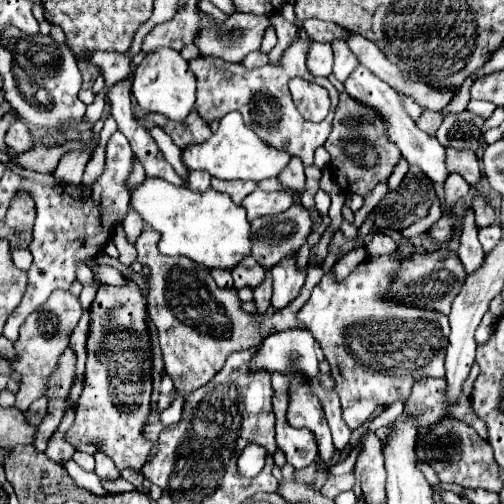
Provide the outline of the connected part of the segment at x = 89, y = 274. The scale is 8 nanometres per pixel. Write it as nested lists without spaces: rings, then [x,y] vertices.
[[[86,264],[78,265],[78,272],[76,272],[76,276],[78,276],[78,282],[80,282],[82,286],[94,286],[96,290],[100,288],[100,282],[96,280],[94,272],[92,272]]]

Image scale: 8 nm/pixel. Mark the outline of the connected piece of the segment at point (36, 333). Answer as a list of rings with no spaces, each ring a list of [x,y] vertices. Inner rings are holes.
[[[56,290],[38,312],[28,316],[24,328],[20,328],[20,336],[14,342],[16,358],[10,360],[10,368],[20,376],[20,390],[16,394],[16,408],[20,412],[28,410],[34,400],[46,396],[48,380],[56,372],[58,360],[66,350],[70,342],[70,334],[76,328],[80,316],[82,316],[82,306],[78,298],[74,298],[70,292]]]

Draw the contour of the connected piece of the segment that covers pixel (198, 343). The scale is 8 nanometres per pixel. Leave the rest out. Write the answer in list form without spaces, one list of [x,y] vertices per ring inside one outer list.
[[[144,228],[140,238],[136,240],[136,250],[138,250],[138,262],[150,266],[152,274],[148,280],[150,286],[150,296],[148,296],[148,312],[152,322],[158,328],[160,336],[160,348],[164,354],[164,368],[172,376],[174,386],[180,388],[180,392],[190,394],[196,388],[204,386],[214,378],[214,374],[224,366],[226,358],[232,352],[238,350],[248,350],[258,346],[266,336],[272,334],[272,330],[286,330],[286,328],[296,328],[296,312],[300,310],[302,304],[298,300],[292,300],[282,312],[274,312],[274,316],[256,316],[248,314],[242,310],[242,300],[238,298],[238,290],[232,288],[220,288],[216,286],[214,278],[210,276],[208,268],[200,268],[200,264],[188,260],[186,256],[164,256],[158,252],[158,240],[160,234],[152,228]]]

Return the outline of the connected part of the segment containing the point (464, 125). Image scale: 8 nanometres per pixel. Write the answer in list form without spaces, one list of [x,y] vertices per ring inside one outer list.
[[[462,110],[458,114],[448,114],[442,126],[438,128],[436,138],[444,148],[476,152],[480,148],[484,122],[486,120],[482,116],[476,116],[468,110]]]

